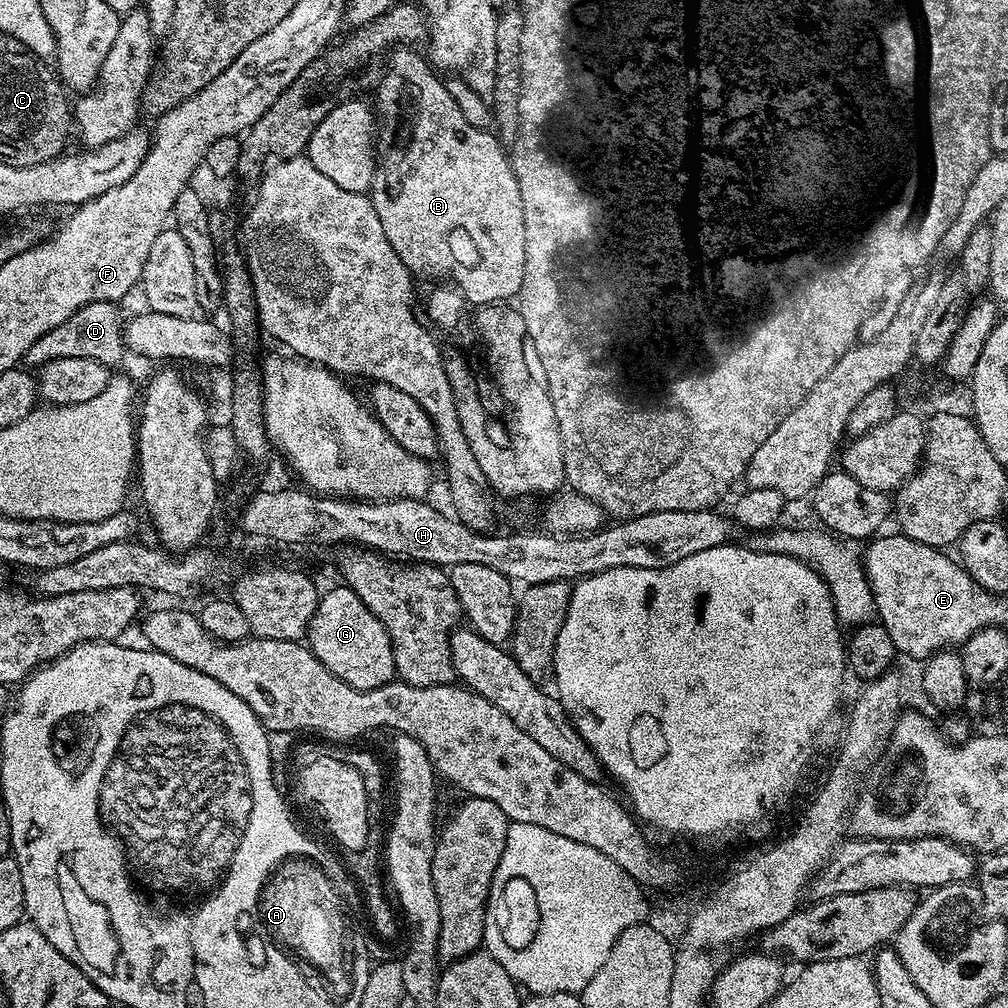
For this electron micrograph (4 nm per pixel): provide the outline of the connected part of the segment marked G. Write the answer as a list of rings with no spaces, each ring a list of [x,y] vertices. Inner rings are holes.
[[[347,586],[332,588],[316,602],[312,620],[308,624],[306,646],[342,682],[358,690],[374,690],[383,684],[393,683],[396,676],[394,650],[382,622]]]

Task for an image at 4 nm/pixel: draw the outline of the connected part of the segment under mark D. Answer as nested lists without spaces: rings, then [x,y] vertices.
[[[111,300],[90,302],[82,306],[82,310],[70,314],[62,326],[54,326],[54,330],[42,334],[42,338],[38,338],[38,342],[26,350],[23,363],[43,366],[58,358],[94,358],[94,362],[115,366],[126,356],[122,318],[120,320],[120,312],[116,308],[119,307]]]

